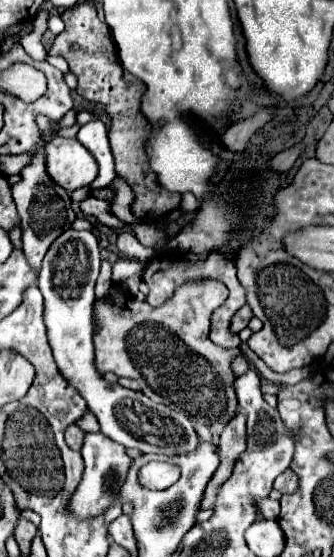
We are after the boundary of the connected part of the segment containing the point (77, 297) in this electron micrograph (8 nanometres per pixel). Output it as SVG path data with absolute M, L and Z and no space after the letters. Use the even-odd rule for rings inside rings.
M69 227L53 241L43 259L39 273L39 289L45 297L43 319L59 371L81 391L89 411L99 419L101 433L105 433L109 439L125 445L127 449L139 449L143 453L175 455L193 451L193 447L199 443L199 437L183 413L151 401L141 391L107 383L93 367L93 303L95 281L101 265L99 253L99 241L91 231L75 231Z

